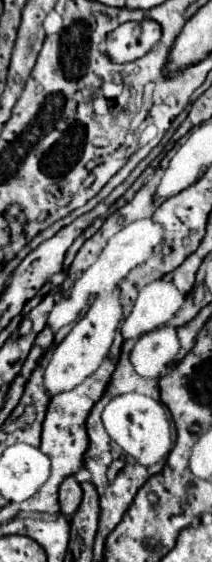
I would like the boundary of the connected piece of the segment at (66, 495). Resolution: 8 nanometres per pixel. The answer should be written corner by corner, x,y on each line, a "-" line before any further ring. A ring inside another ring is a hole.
67,476
59,488
59,502
61,502
61,512
65,516
73,516
77,512
77,506
81,504
83,490
75,476

